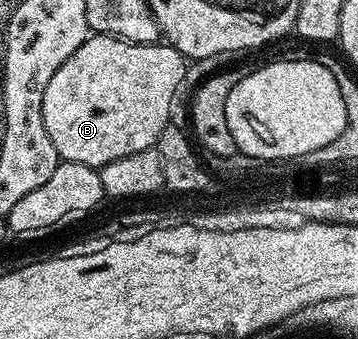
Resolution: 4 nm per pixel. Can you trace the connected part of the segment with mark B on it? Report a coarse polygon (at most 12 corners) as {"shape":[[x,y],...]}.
{"shape":[[87,37],[44,91],[59,158],[155,148],[187,58]]}

